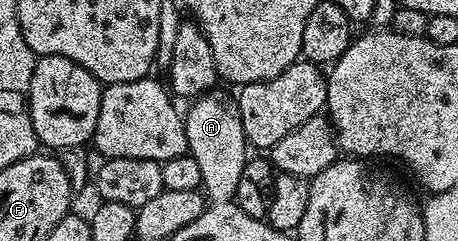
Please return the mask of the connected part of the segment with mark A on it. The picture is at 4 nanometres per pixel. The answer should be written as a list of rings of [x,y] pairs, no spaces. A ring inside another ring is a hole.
[[[211,91],[202,94],[206,98],[204,101],[201,97],[195,97],[189,102],[188,107],[194,110],[191,113],[185,110],[184,117],[190,120],[190,135],[188,139],[188,149],[190,156],[198,153],[196,159],[197,165],[200,166],[200,175],[202,176],[202,189],[208,198],[209,209],[238,209],[238,204],[232,200],[232,194],[236,191],[236,183],[240,183],[238,169],[244,171],[248,160],[248,142],[244,135],[244,127],[238,129],[240,115],[234,117],[235,107],[230,107],[236,103],[233,96],[228,95],[225,101],[222,98],[226,93],[222,91]]]

